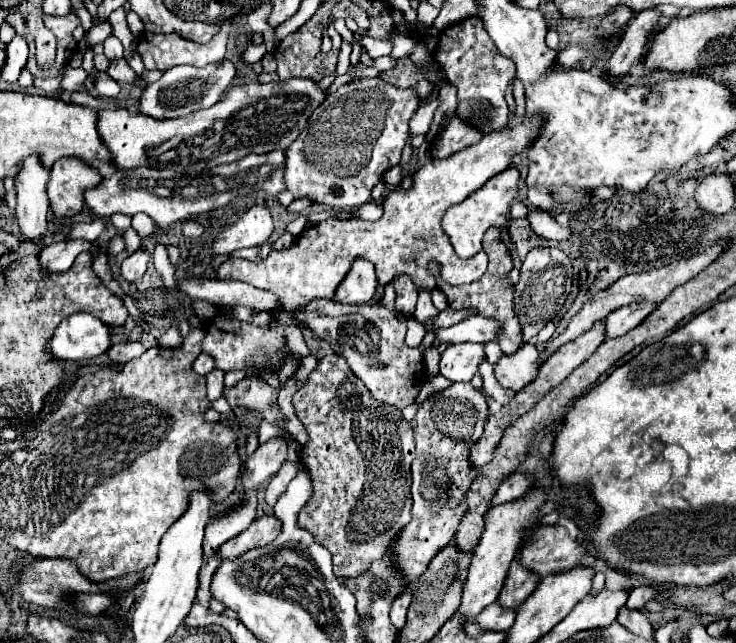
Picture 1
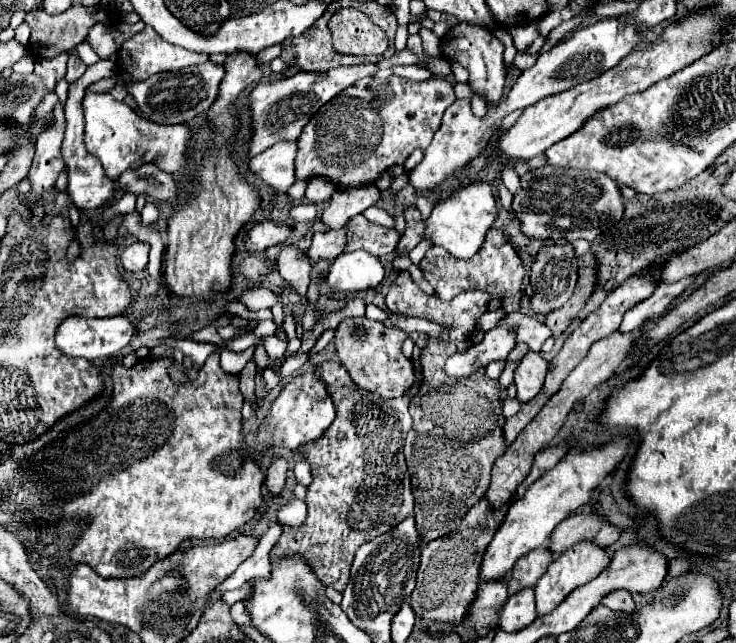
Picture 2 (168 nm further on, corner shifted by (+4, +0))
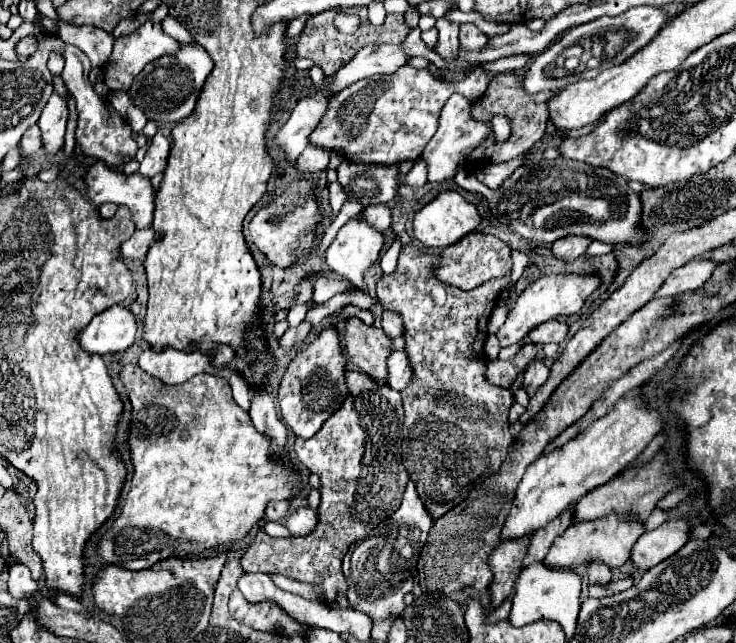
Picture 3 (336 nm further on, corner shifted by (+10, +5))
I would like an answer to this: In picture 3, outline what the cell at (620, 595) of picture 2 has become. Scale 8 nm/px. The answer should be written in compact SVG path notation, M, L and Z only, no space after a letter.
M587 562L587 578L589 578L589 584L607 584L611 582L611 570L609 566L605 566L603 562Z

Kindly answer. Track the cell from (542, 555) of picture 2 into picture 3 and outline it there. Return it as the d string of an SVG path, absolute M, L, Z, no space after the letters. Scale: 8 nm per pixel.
M565 510L565 514L561 514L561 518L557 518L557 522L549 522L549 526L545 526L545 530L537 530L537 534L533 534L533 538L531 538L523 566L527 566L529 562L535 562L535 560L543 562L553 540L559 534L563 534L571 522L573 522L573 510Z

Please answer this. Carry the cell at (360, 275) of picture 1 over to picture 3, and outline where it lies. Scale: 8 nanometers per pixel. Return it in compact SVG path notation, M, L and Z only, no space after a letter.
M363 216L351 218L335 236L327 248L327 264L333 272L353 282L363 282L363 274L379 258L379 250L385 242L381 230L369 226Z

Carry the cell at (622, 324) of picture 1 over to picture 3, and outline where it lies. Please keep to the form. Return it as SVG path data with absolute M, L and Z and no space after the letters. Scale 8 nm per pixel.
M697 258L691 260L689 264L677 268L671 272L671 276L667 278L667 282L659 288L659 292L655 296L681 296L685 292L693 292L699 290L713 274L713 270L717 268L717 260L707 260L707 258Z

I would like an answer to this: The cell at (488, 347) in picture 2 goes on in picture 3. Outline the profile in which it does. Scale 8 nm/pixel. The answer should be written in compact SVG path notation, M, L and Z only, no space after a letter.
M545 274L539 280L535 280L515 302L511 308L505 324L499 328L497 338L501 346L511 346L515 342L521 342L533 326L539 326L541 322L553 320L553 318L567 318L577 314L585 300L601 286L601 280L597 274Z

